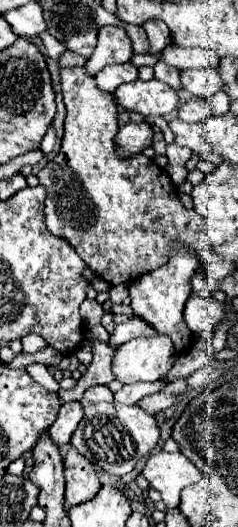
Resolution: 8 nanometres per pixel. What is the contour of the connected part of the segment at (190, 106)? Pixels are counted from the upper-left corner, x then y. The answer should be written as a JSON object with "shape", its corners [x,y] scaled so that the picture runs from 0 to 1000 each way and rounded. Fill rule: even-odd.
{"shape":[[[857,186],[790,190],[748,209],[748,224],[773,231],[857,231],[874,220],[882,220],[882,197]]]}

